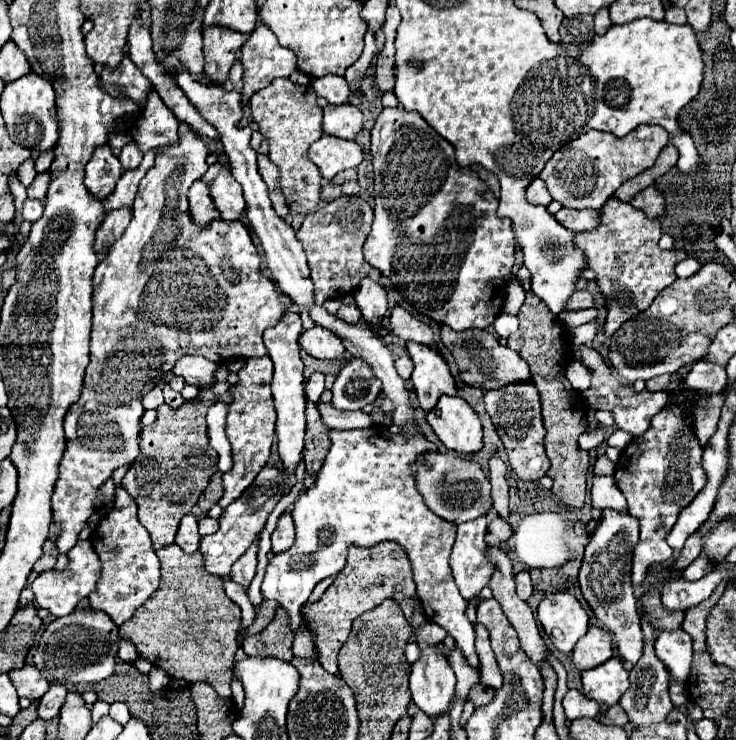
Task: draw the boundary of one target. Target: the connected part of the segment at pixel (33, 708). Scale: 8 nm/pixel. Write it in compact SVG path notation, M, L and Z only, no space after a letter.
M33 700L29 708L25 708L25 710L21 710L17 714L17 718L13 720L13 724L29 724L33 720L33 716L37 716L37 708L39 708L39 700Z

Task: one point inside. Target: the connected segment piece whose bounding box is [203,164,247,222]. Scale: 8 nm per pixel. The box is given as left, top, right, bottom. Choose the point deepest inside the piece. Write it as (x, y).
(226, 192)

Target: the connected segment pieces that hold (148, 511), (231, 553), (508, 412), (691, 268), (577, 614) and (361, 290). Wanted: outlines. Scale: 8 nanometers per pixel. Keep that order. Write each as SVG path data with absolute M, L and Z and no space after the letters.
M191 400L179 408L161 404L157 420L143 428L141 450L123 478L123 486L139 506L139 522L151 534L153 550L173 544L177 526L189 514L203 494L209 478L217 472L217 452L209 446L205 434L205 414L211 402Z
M265 466L257 478L253 480L251 488L243 492L241 498L233 500L219 518L219 530L215 534L201 538L201 554L205 558L205 570L215 576L229 576L231 564L251 546L251 542L257 538L257 534L263 530L267 516L273 512L275 504L281 500L281 496L287 492L287 488L281 488L285 484L285 476L281 470L273 466Z
M513 382L485 392L485 410L493 420L493 426L507 450L511 468L521 480L539 480L549 470L549 458L545 454L543 438L545 428L541 422L541 402L533 382Z
M687 256L685 260L677 262L677 266L675 266L675 274L677 274L679 278L685 278L685 276L695 274L699 268L701 268L701 264L699 264L693 256Z
M555 592L543 598L537 608L537 618L541 620L553 646L567 654L589 628L585 608L567 592Z
M363 280L355 290L355 304L361 310L361 316L367 324L379 326L381 318L387 312L385 288L373 280Z

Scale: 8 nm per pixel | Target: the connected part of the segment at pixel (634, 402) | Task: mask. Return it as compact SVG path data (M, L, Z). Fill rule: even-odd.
M577 346L573 348L573 356L583 364L583 366L589 366L589 372L591 372L591 386L583 392L583 402L587 408L593 408L593 410L611 410L615 414L615 426L629 432L633 438L639 438L647 432L649 428L649 422L651 418L665 408L667 404L667 394L665 392L649 392L649 390L643 390L643 392L635 392L631 386L625 386L621 380L617 380L609 366L605 364L603 356L591 348L591 346Z

